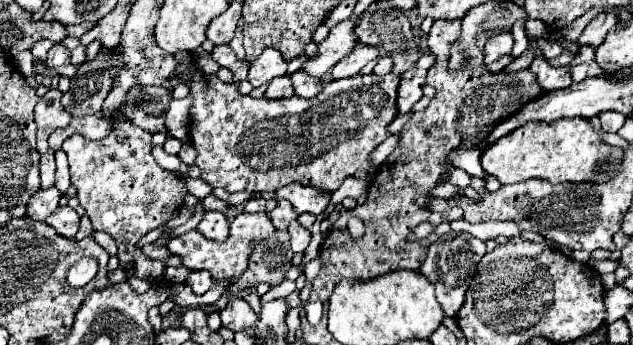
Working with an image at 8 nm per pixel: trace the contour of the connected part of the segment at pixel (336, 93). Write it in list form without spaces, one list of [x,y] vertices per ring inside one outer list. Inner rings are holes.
[[[200,68],[196,70],[196,74],[192,76],[192,80],[188,80],[186,84],[190,86],[190,96],[192,96],[192,106],[190,106],[190,144],[196,148],[198,156],[196,156],[196,164],[202,170],[202,180],[206,180],[212,188],[224,188],[226,192],[242,192],[242,190],[250,190],[250,192],[274,192],[290,182],[300,182],[306,186],[314,186],[314,188],[322,188],[326,192],[334,192],[340,188],[340,184],[348,178],[354,176],[358,170],[370,170],[370,152],[388,138],[388,124],[396,118],[396,90],[398,90],[398,80],[400,74],[386,74],[386,76],[376,76],[376,74],[368,74],[368,76],[352,76],[352,78],[342,78],[342,80],[332,80],[324,86],[324,90],[310,100],[292,96],[286,100],[270,100],[270,98],[252,98],[252,96],[242,96],[234,84],[226,84],[222,80],[218,80],[216,74],[204,74]]]

